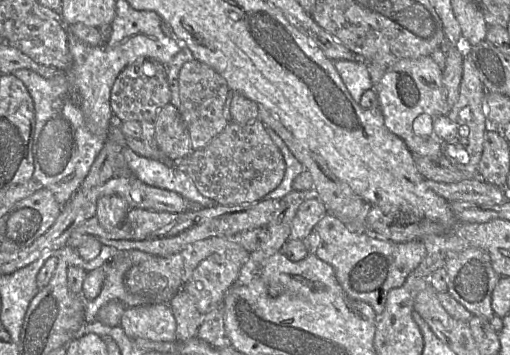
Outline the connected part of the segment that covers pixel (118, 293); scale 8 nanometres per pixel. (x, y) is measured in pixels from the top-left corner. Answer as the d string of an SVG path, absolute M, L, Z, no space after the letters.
M128 250L117 252L104 266L105 279L100 294L93 300L85 301L85 322L94 322L97 320L99 309L111 300L119 300L127 307L157 304L150 298L130 293L124 284L125 273L133 266L149 259L152 255L139 250Z

